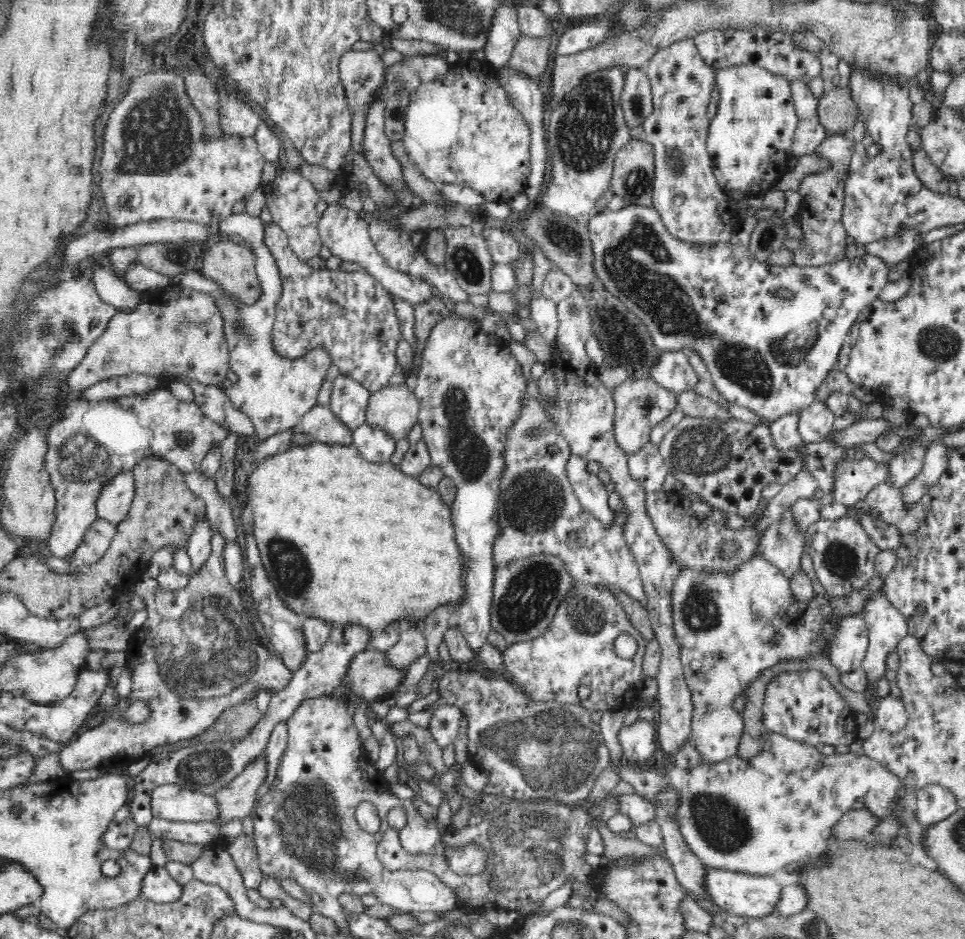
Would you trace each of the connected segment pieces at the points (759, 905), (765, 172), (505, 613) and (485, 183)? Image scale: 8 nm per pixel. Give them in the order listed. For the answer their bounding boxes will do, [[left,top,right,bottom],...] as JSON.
[[708,870,783,918],[705,63,799,203],[489,552,576,644],[401,58,533,203]]

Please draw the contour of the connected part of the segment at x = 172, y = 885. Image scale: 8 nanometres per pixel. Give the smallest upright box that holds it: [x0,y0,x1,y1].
[142,866,184,904]

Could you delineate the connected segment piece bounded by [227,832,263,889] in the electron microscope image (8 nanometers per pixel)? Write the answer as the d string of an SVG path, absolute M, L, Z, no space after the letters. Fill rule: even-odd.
M242 832L236 838L232 838L227 848L242 874L245 887L257 889L263 877L255 839L250 834Z

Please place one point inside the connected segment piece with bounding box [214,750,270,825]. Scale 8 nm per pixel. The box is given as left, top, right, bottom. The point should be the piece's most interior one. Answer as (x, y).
(238, 798)

